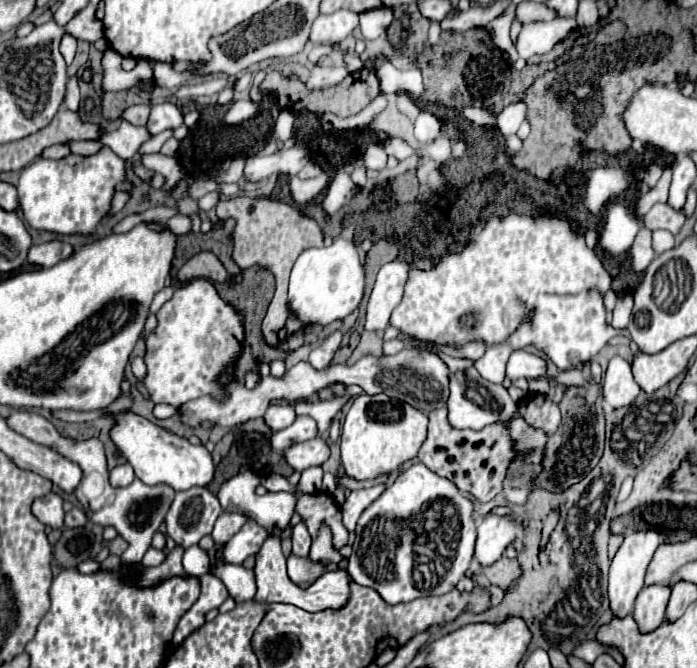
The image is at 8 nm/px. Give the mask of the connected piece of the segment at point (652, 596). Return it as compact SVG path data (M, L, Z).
M650 585L640 591L634 605L634 621L638 623L640 633L650 633L658 629L658 625L664 621L664 611L670 599L668 585Z

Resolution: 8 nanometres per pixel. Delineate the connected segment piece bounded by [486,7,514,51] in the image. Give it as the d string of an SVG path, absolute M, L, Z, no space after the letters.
M508 7L504 11L502 17L496 17L494 21L488 23L488 33L492 35L492 41L502 49L502 51L510 51L514 45L512 45L512 39L510 39L510 33L508 33L508 27L510 27L510 21L514 17L514 7Z

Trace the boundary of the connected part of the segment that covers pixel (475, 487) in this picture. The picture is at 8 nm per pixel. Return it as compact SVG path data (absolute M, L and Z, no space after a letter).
M446 407L434 409L428 415L428 439L420 447L418 461L422 461L430 471L436 475L450 479L462 493L478 499L478 501L490 501L496 493L502 491L502 481L506 477L506 469L510 461L514 459L512 439L508 435L508 429L504 423L488 425L482 431L472 429L454 429L448 423Z

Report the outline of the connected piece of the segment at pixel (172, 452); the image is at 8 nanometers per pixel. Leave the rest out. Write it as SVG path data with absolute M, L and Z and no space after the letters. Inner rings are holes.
M116 413L114 425L110 429L110 439L116 445L118 453L122 453L132 465L136 477L146 485L166 483L174 491L186 491L194 485L206 487L214 479L216 465L212 461L212 453L204 445L192 445L188 439L174 435L136 413Z

